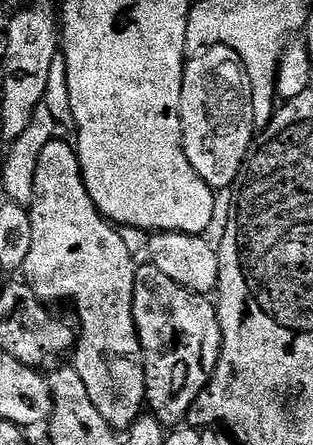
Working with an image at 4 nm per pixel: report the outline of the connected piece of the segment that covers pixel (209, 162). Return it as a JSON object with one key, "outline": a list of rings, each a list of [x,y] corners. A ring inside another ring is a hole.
{"outline":[[[211,46],[209,50],[187,59],[180,119],[186,160],[190,160],[194,172],[206,180],[213,192],[221,192],[227,186],[235,187],[258,134],[250,76],[238,52],[225,46]]]}

